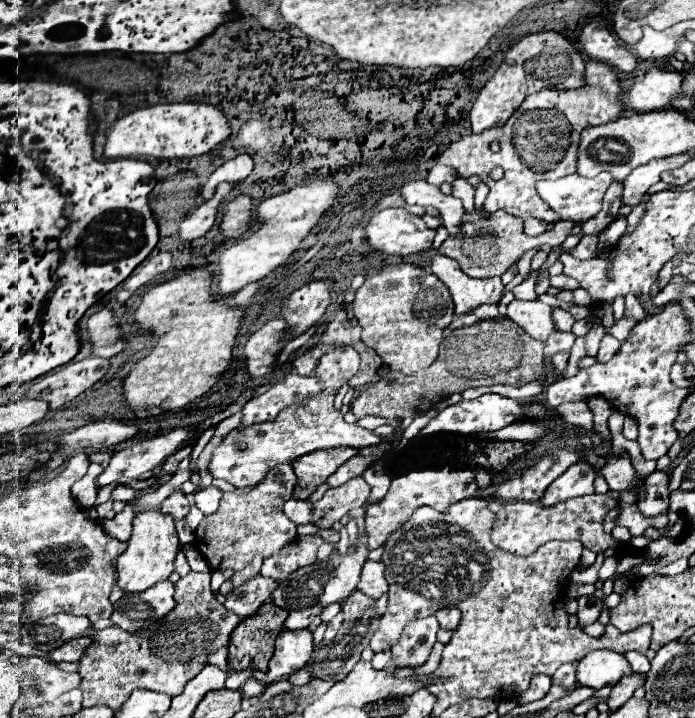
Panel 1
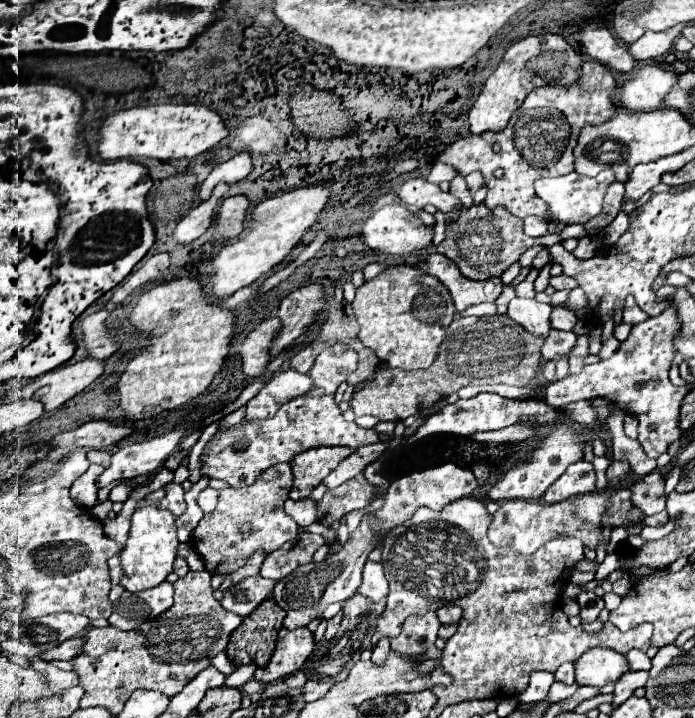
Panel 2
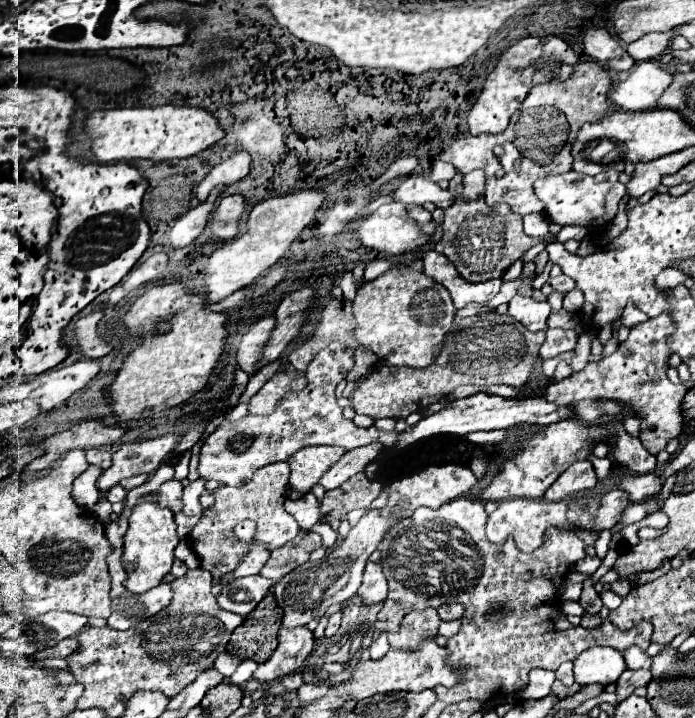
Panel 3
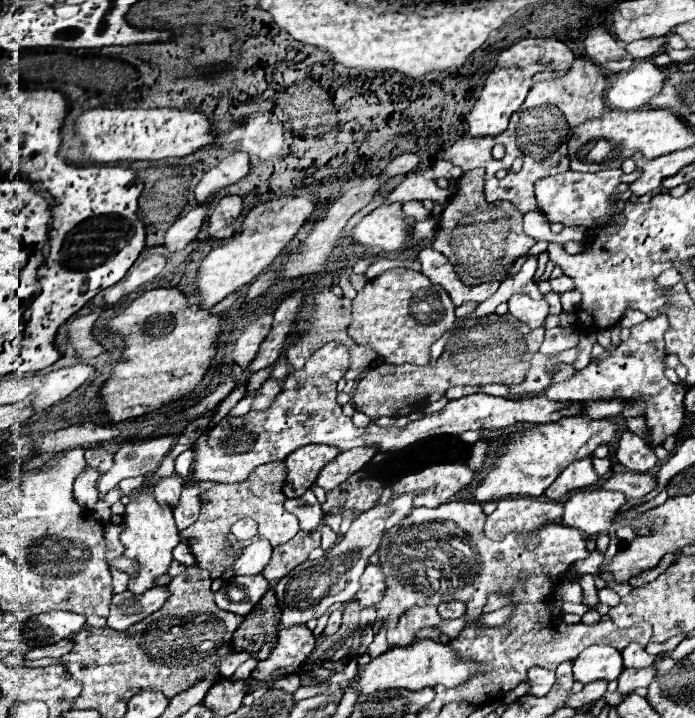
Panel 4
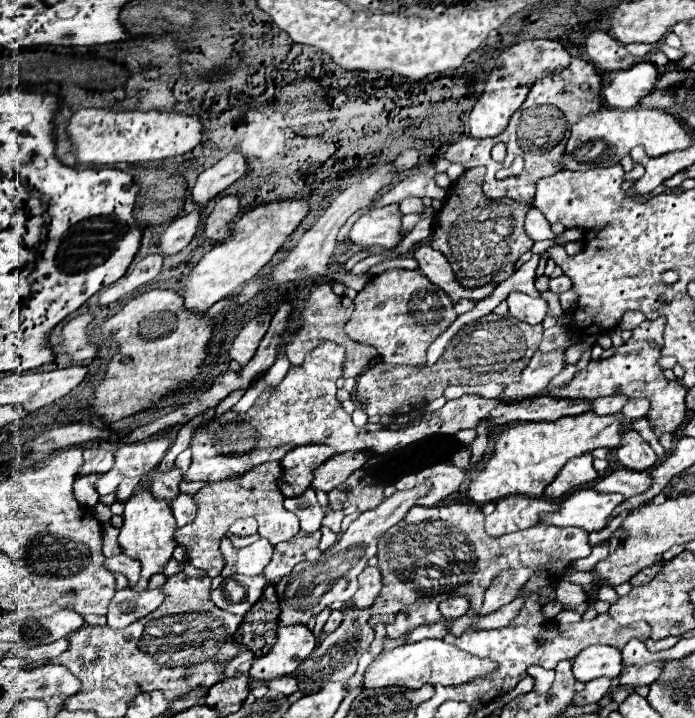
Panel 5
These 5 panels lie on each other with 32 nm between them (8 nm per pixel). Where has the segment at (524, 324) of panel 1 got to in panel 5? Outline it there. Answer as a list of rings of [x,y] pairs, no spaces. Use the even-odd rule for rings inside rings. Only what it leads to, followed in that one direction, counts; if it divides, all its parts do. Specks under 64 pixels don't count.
[[[512,292],[506,302],[510,306],[510,314],[528,324],[540,324],[548,312],[546,302],[542,298],[532,298],[522,292]]]

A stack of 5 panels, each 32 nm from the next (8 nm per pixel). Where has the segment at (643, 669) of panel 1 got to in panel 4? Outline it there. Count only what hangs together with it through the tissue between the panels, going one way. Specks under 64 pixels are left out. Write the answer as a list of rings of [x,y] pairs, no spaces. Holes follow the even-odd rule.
[[[632,642],[632,644],[628,644],[628,646],[624,648],[622,658],[624,658],[624,666],[628,666],[628,668],[648,668],[648,666],[652,666],[652,662],[654,662],[654,656],[650,656],[650,654],[648,654],[640,644],[636,644],[636,642]]]

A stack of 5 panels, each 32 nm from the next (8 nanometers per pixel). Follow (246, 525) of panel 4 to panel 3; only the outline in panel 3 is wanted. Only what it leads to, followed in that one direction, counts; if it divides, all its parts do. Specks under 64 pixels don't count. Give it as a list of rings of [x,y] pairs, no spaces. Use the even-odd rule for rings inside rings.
[[[240,522],[234,527],[234,533],[241,541],[250,540],[250,536],[254,536],[254,524],[252,522]]]

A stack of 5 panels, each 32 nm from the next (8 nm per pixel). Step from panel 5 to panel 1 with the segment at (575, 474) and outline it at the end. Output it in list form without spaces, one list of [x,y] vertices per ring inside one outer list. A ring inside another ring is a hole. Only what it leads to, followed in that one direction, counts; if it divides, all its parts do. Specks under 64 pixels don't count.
[[[586,462],[572,464],[558,480],[552,482],[552,488],[548,488],[548,492],[544,492],[544,496],[540,498],[540,504],[556,506],[558,502],[564,502],[568,498],[592,494],[594,478],[596,478],[596,472],[592,470],[590,464],[586,464]]]

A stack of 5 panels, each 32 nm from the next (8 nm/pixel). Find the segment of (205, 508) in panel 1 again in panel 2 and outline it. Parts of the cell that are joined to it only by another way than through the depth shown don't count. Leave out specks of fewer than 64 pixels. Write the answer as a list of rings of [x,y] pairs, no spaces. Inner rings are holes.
[[[207,487],[197,497],[197,503],[204,513],[211,513],[217,505],[219,492]]]

